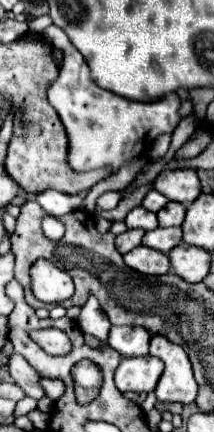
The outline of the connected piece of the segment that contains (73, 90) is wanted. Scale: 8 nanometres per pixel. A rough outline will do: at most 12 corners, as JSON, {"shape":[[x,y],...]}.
{"shape":[[62,29],[48,103],[72,171],[120,167],[180,123],[182,99],[104,91]]}

